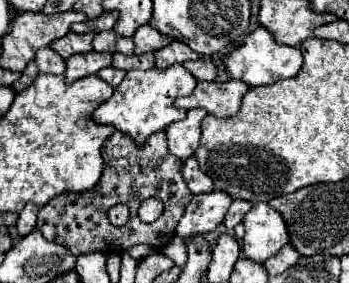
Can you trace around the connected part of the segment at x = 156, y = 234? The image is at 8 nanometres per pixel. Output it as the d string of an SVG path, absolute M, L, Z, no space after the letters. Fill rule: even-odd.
M115 131L109 137L109 141L103 145L103 159L105 159L105 169L99 183L89 191L63 193L51 199L39 211L37 229L43 233L45 239L55 243L65 243L69 251L77 251L77 255L91 253L91 251L115 255L139 243L149 245L157 251L165 249L175 237L175 227L193 197L193 193L187 189L181 177L183 161L173 157L167 149L165 131L153 133L143 145L137 145L129 135ZM133 173L139 177L131 177ZM147 197L161 199L165 205L163 215L153 223L143 223L137 217L137 209ZM117 203L125 203L131 211L131 219L123 227L115 227L107 219L109 207Z

